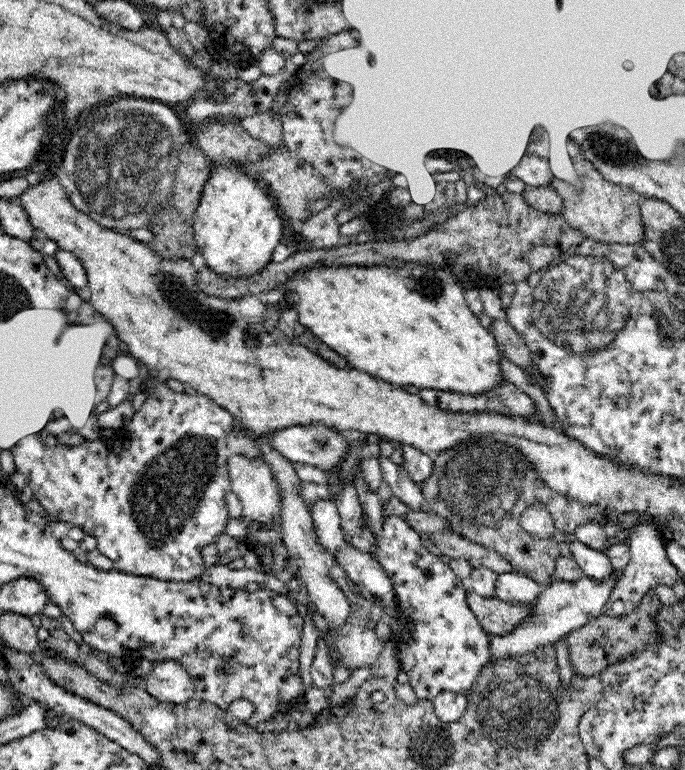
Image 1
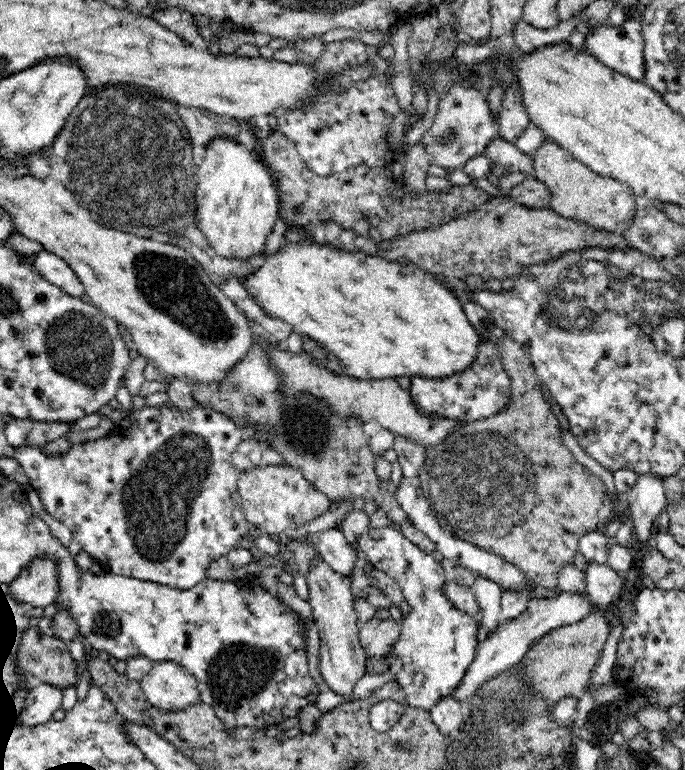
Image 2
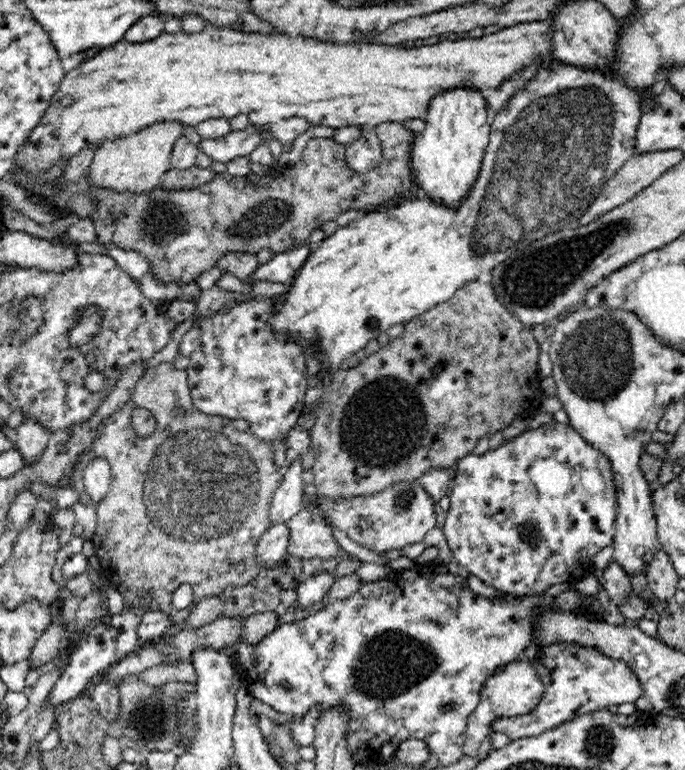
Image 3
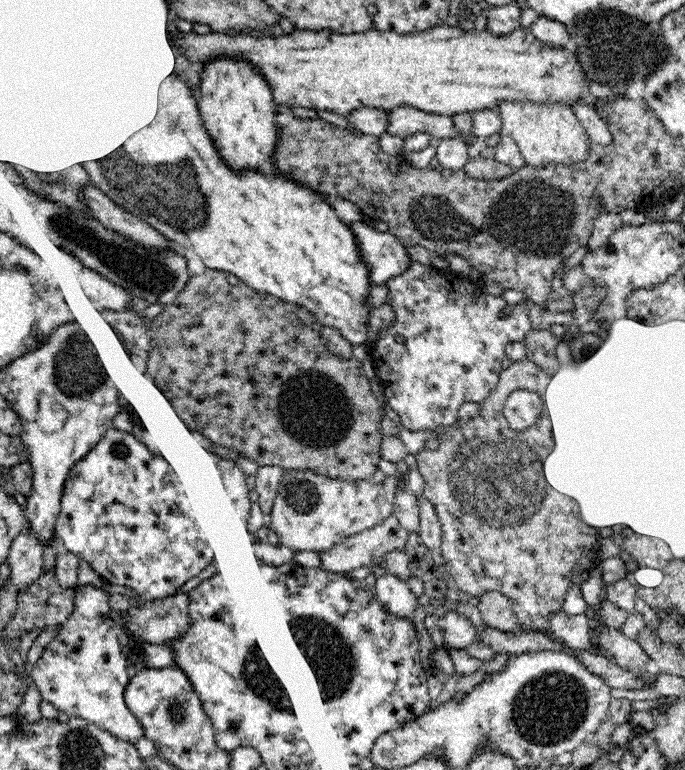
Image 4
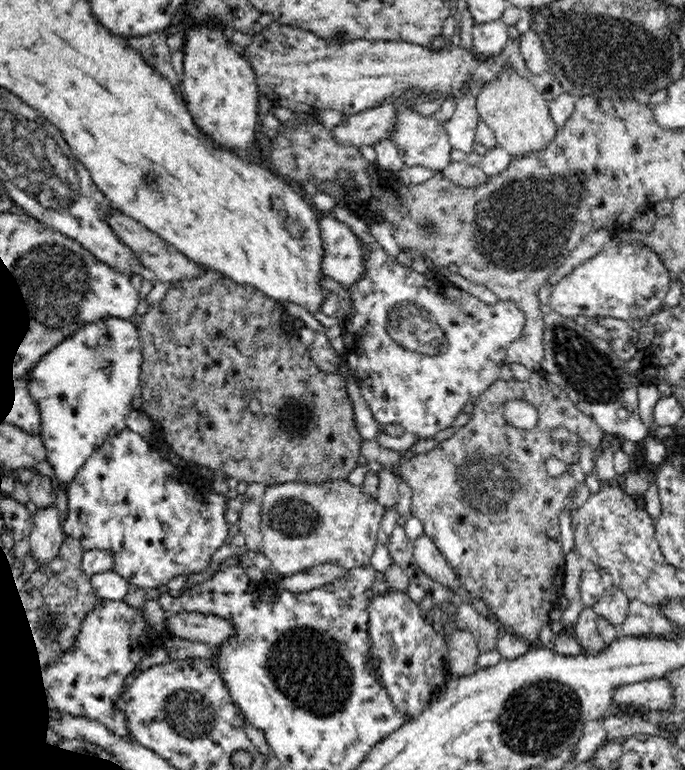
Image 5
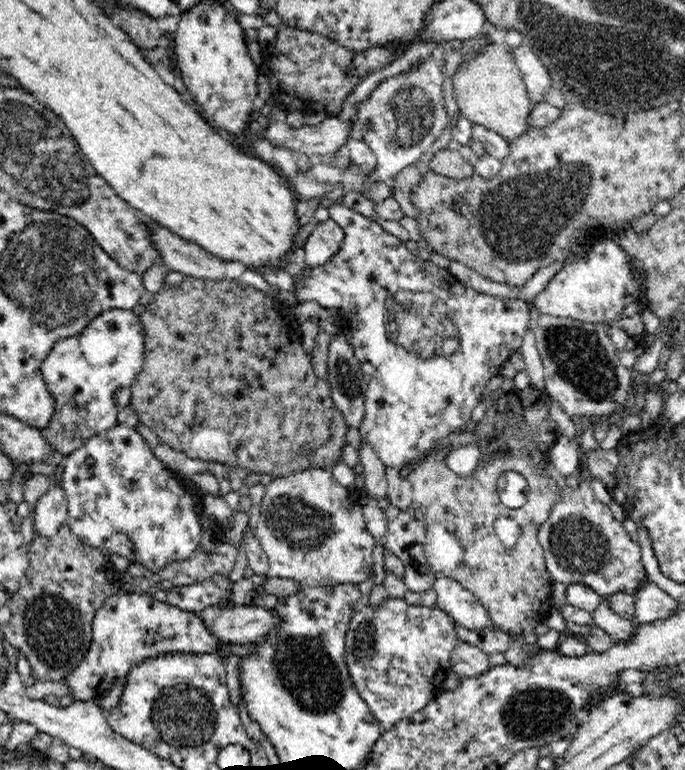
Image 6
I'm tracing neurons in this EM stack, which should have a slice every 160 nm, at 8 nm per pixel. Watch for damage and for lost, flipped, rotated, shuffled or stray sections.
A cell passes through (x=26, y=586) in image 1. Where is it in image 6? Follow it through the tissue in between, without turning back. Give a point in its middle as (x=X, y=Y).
(x=83, y=373)

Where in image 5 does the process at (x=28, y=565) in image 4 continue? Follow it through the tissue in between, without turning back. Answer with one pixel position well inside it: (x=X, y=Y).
(x=46, y=537)

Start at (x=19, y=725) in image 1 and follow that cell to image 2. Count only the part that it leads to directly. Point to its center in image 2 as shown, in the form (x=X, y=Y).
(x=41, y=703)

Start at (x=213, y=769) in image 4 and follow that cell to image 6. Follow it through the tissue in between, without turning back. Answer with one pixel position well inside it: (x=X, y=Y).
(x=179, y=706)

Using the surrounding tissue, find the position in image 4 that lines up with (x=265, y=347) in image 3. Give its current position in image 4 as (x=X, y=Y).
(x=427, y=342)

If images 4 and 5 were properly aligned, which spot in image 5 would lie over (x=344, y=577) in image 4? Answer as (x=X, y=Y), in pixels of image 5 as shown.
(x=332, y=589)

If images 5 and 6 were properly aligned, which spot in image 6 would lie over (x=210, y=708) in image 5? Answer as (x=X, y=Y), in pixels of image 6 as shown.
(x=206, y=709)

